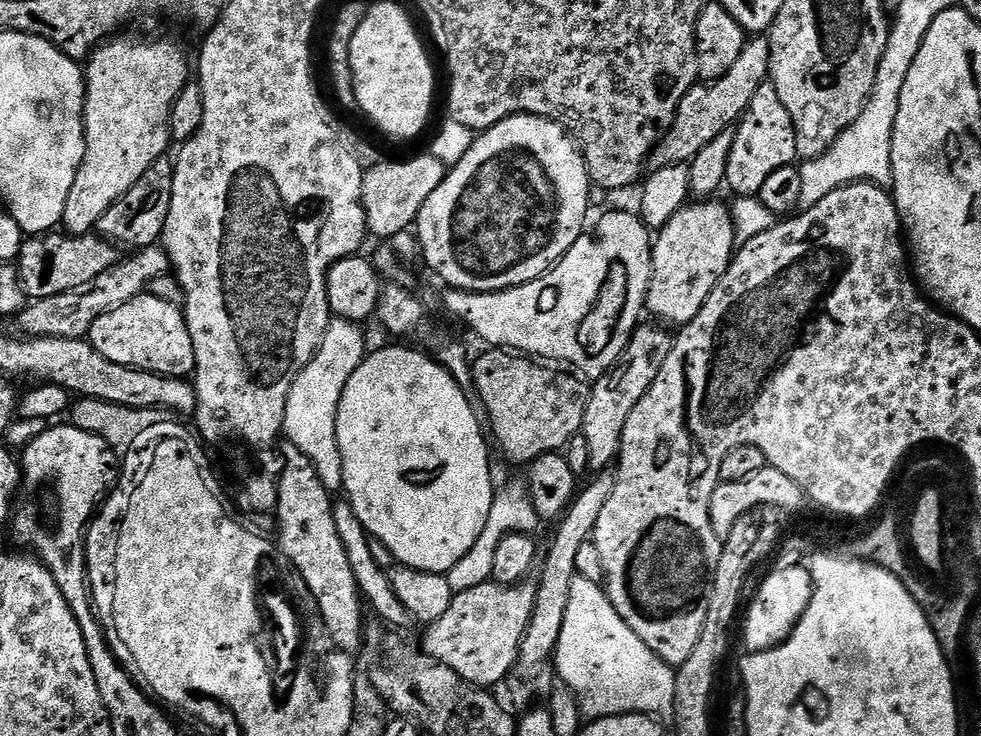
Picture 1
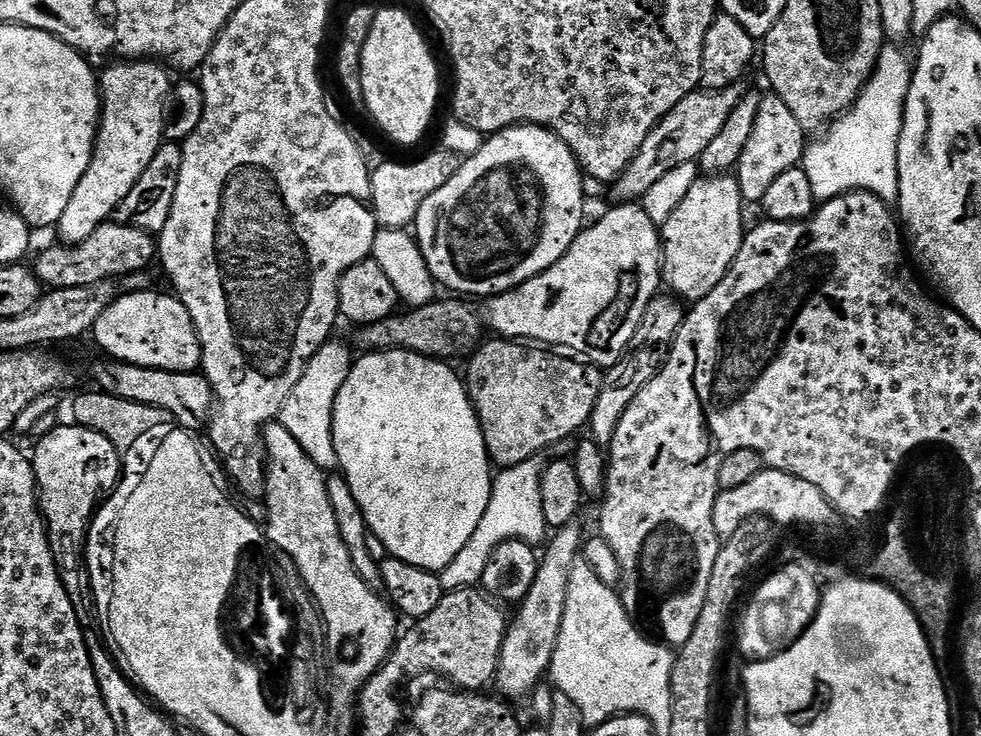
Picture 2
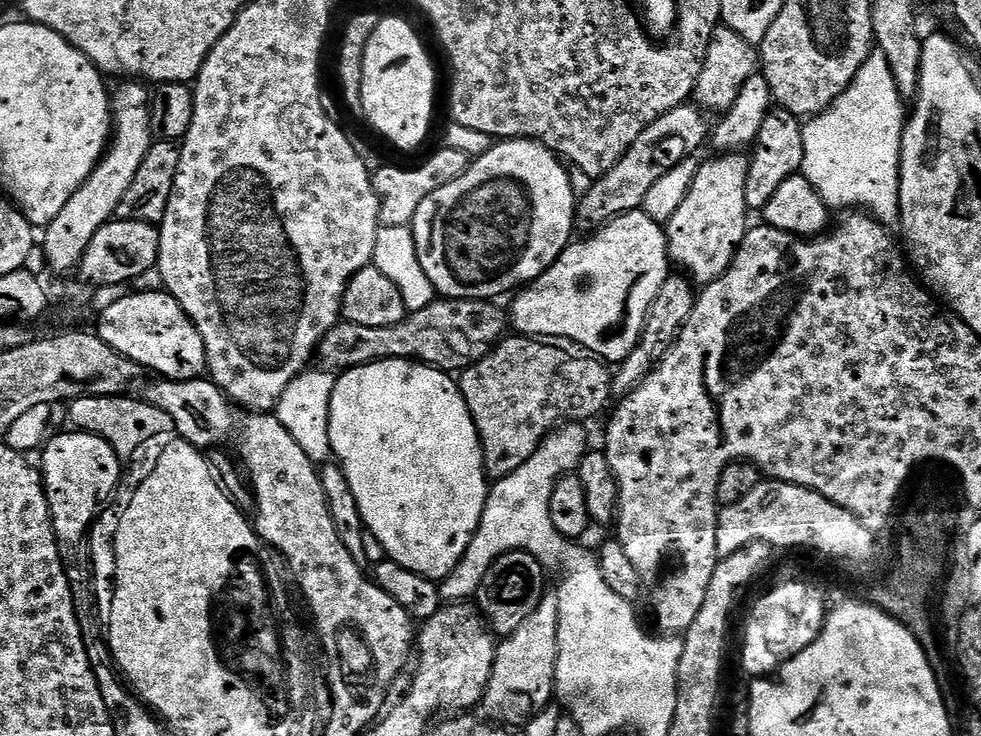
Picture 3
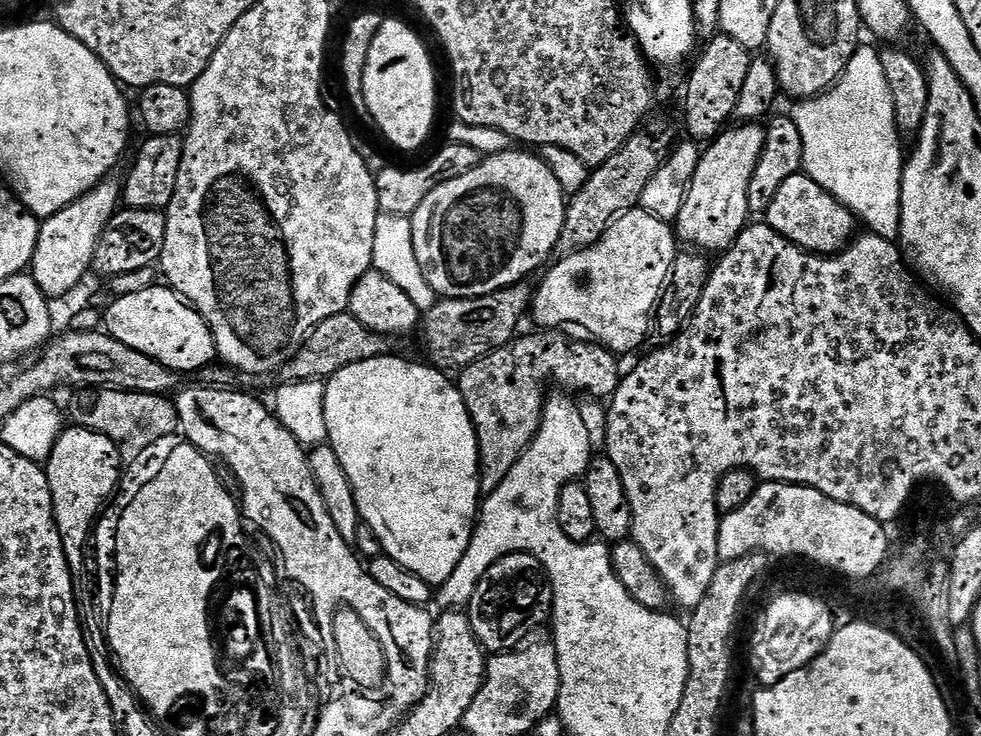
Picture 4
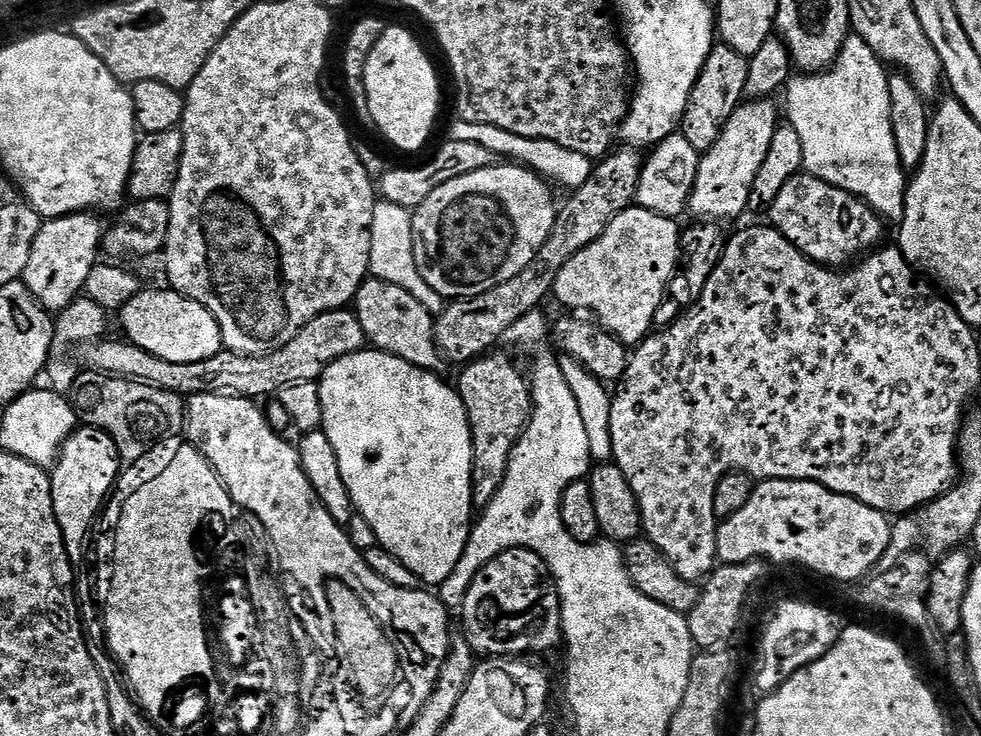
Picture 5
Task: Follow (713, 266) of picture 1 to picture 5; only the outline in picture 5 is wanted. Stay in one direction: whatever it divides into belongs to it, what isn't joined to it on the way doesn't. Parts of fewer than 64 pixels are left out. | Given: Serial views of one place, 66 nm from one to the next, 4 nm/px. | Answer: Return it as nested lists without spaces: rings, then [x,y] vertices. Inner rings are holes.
[[[772,98],[745,99],[724,123],[722,134],[718,134],[718,142],[714,142],[714,146],[701,155],[692,196],[688,199],[687,211],[696,215],[693,217],[708,222],[725,222],[735,216],[745,215],[750,186],[754,186],[754,178],[758,175],[766,153],[770,151],[774,130],[782,122],[781,109],[780,112],[776,109],[774,101]]]

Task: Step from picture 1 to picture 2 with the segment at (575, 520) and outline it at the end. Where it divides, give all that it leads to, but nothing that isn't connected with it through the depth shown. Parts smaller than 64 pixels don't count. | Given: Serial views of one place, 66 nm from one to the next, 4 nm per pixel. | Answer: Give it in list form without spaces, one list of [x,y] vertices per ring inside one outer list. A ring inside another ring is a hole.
[[[567,524],[553,535],[556,537],[549,542],[548,549],[539,557],[534,582],[526,598],[515,609],[516,617],[511,617],[510,627],[504,634],[504,645],[500,651],[500,665],[494,684],[495,687],[500,687],[499,695],[509,701],[520,700],[523,696],[524,699],[531,697],[537,685],[545,679],[546,673],[551,669],[552,655],[566,608],[572,567],[582,552],[582,535],[580,536],[578,524]]]

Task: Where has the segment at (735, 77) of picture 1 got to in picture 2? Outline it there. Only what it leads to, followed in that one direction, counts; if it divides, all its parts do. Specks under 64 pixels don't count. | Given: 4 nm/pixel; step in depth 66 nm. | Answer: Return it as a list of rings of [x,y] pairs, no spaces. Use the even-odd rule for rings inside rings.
[[[733,86],[723,88],[720,92],[709,92],[707,90],[697,90],[691,92],[672,113],[661,120],[652,134],[646,138],[646,142],[637,152],[628,171],[611,185],[613,201],[616,202],[636,202],[647,197],[650,186],[662,178],[670,170],[674,170],[679,164],[690,164],[699,161],[700,155],[722,134],[722,126],[730,118],[730,114],[740,104],[742,92],[739,87]]]

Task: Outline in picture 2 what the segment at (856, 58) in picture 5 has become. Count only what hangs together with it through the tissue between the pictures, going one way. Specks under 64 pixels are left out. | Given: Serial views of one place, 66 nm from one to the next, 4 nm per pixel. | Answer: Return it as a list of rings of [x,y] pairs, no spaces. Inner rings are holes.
[[[885,47],[880,54],[880,61],[876,63],[876,69],[872,71],[872,77],[864,85],[860,97],[856,99],[851,109],[839,117],[823,133],[824,140],[816,140],[804,149],[802,167],[806,178],[812,186],[812,190],[820,190],[816,195],[817,201],[833,200],[847,192],[872,192],[885,202],[896,202],[900,198],[900,179],[898,178],[898,142],[902,134],[902,122],[904,121],[904,103],[906,94],[910,90],[912,70],[914,67],[911,59],[907,60],[900,52],[895,52],[895,47]]]

